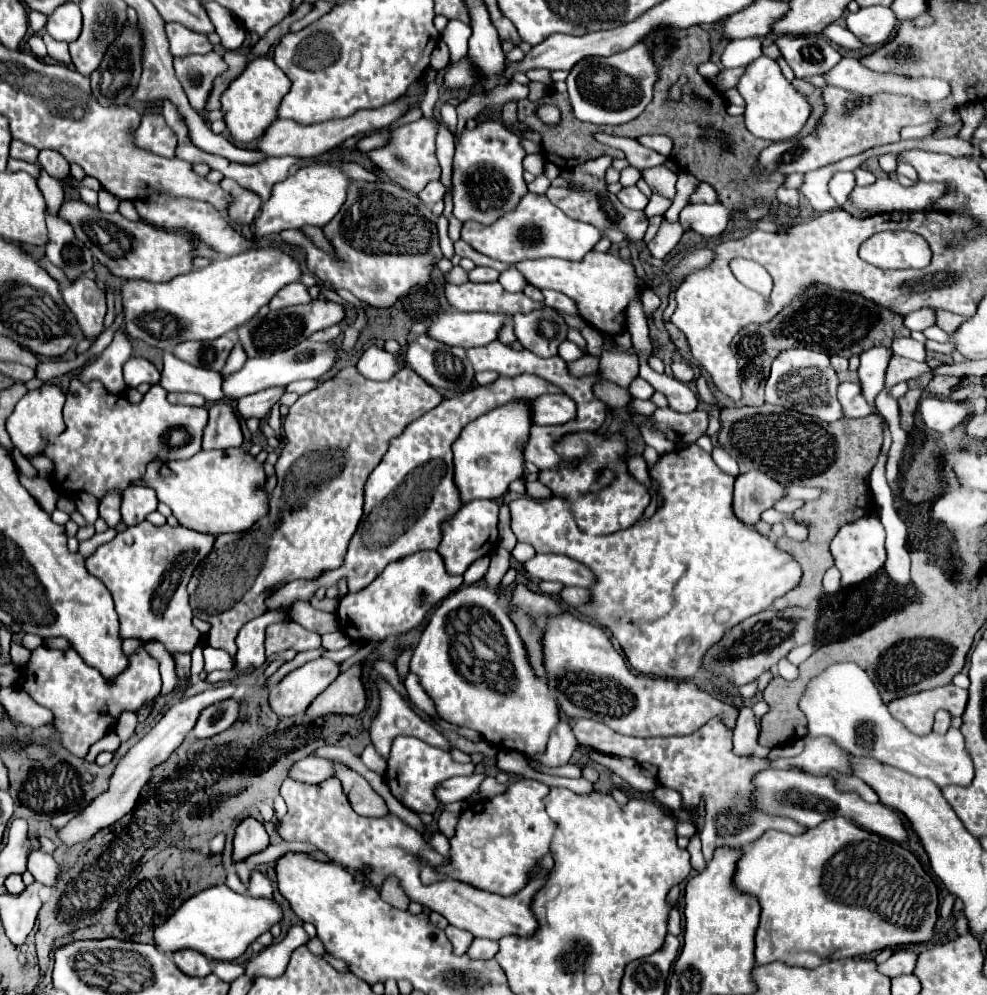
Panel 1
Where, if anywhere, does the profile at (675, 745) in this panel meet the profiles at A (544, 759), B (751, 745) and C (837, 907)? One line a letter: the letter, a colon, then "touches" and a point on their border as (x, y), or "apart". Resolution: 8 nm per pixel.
A: touches (574, 734)
B: touches (736, 752)
C: touches (777, 830)

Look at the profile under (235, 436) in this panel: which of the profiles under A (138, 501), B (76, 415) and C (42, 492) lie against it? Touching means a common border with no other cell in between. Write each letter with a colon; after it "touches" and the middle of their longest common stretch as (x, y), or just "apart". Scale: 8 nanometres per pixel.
A: apart
B: touches (204, 427)
C: apart

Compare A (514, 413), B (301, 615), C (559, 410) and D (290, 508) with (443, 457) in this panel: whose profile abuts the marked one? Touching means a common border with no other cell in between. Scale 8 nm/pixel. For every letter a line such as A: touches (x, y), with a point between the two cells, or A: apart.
A: touches (460, 434)
B: touches (293, 605)
C: touches (545, 393)
D: touches (361, 517)

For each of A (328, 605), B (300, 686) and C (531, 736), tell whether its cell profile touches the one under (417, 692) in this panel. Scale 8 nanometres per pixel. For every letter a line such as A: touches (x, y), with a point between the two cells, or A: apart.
A: apart
B: apart
C: touches (426, 692)

